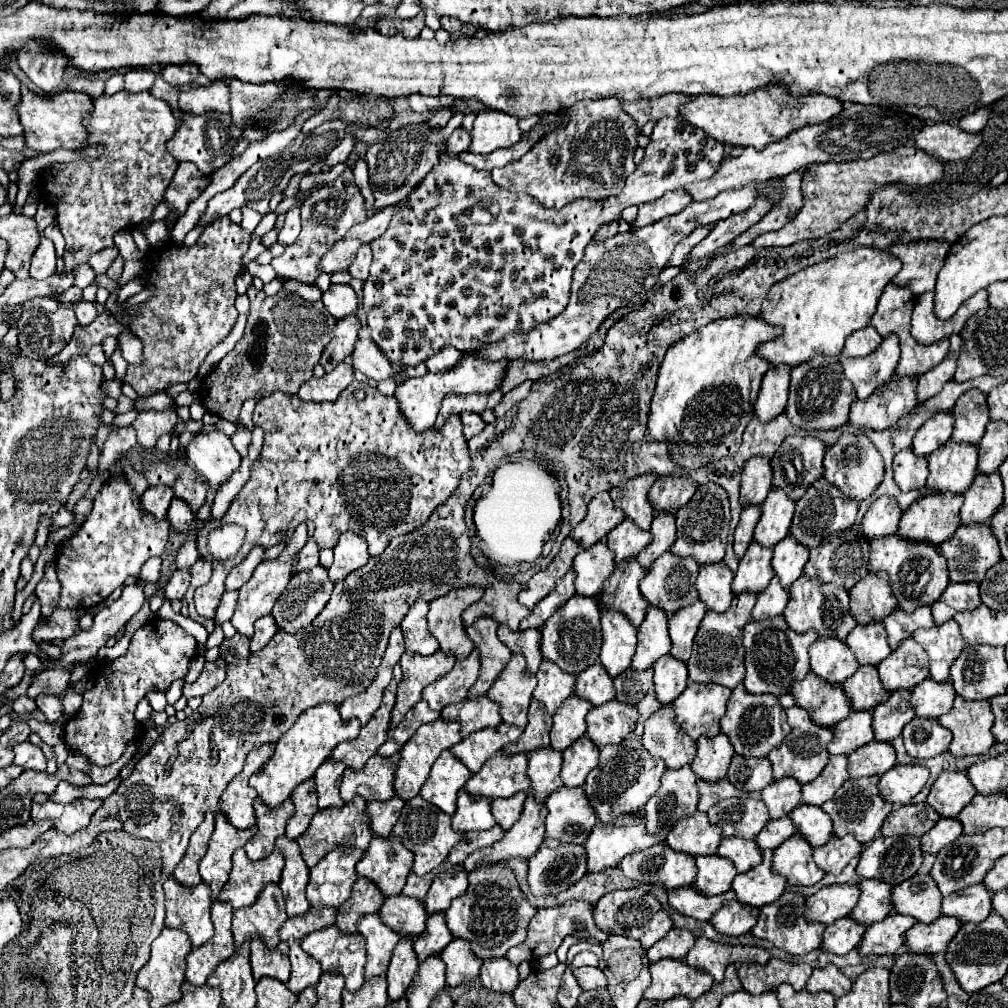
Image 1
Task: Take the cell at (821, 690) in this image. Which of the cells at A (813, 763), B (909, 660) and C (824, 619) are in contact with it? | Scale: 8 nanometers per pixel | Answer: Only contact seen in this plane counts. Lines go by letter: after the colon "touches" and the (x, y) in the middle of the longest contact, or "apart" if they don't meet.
A: touches (810, 717)
B: apart
C: apart

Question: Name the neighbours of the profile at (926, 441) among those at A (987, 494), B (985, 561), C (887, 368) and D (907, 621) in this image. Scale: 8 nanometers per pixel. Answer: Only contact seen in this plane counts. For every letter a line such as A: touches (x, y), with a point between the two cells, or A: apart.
A: apart
B: apart
C: apart
D: apart

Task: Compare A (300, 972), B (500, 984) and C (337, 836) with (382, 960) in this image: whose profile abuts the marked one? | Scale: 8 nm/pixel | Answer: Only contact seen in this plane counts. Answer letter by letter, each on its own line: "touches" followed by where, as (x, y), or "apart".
A: apart
B: apart
C: apart

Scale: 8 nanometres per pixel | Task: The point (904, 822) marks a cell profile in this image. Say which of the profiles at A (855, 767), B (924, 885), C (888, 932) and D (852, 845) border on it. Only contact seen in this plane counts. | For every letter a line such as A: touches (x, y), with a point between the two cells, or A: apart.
A: apart
B: apart
C: apart
D: apart

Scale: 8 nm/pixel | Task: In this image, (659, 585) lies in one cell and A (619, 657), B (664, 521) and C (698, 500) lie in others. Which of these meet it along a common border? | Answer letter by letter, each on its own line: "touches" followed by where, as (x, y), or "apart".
A: apart
B: touches (656, 560)
C: touches (685, 556)

